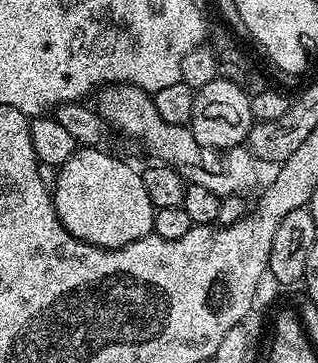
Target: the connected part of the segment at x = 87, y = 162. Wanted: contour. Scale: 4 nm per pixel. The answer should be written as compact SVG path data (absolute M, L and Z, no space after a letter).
M79 147L75 153L63 165L58 166L53 181L53 196L55 210L65 227L77 239L81 239L90 245L96 245L102 249L116 249L125 247L142 237L152 236L155 227L155 205L145 192L143 174L137 168L126 165L119 157L111 153L102 153L99 147Z

